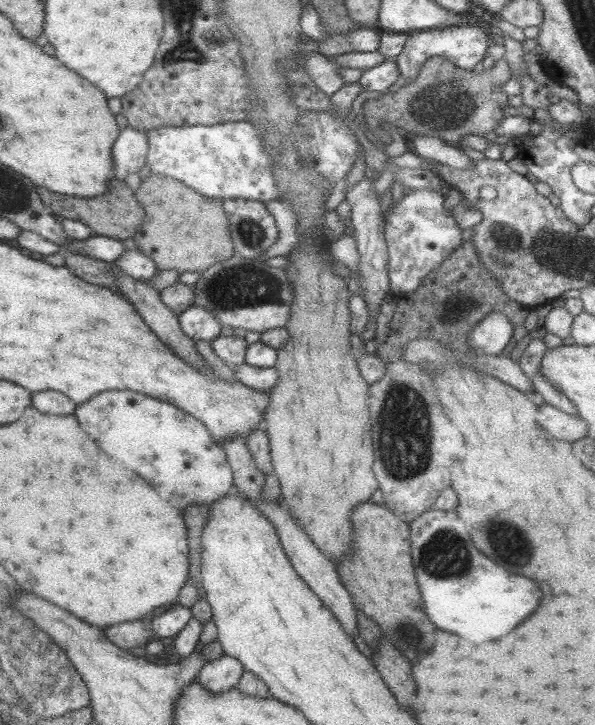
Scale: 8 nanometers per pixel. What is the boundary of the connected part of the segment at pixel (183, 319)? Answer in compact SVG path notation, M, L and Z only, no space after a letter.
M191 305L177 314L181 332L192 340L211 341L218 336L220 324L205 309Z

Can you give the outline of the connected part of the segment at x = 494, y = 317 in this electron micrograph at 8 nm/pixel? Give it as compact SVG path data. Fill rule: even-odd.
M490 312L470 331L466 344L477 354L499 355L505 353L513 334L514 326L501 312Z

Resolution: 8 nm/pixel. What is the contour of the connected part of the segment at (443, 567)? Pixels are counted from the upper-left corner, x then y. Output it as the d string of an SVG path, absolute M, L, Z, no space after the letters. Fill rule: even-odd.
M431 508L408 526L413 574L424 613L435 628L477 644L481 640L501 638L537 606L539 588L525 576L509 574L477 552L455 511Z

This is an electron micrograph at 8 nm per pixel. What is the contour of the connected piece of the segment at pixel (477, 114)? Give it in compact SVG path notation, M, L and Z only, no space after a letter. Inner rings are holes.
M430 57L425 60L415 81L403 85L397 92L383 94L375 100L365 100L360 112L368 128L384 121L394 124L407 136L436 136L457 146L464 134L482 136L489 130L494 130L503 118L501 108L508 106L507 96L501 87L511 76L508 64L503 58L494 62L494 66L489 70L467 71L455 67L442 57Z

